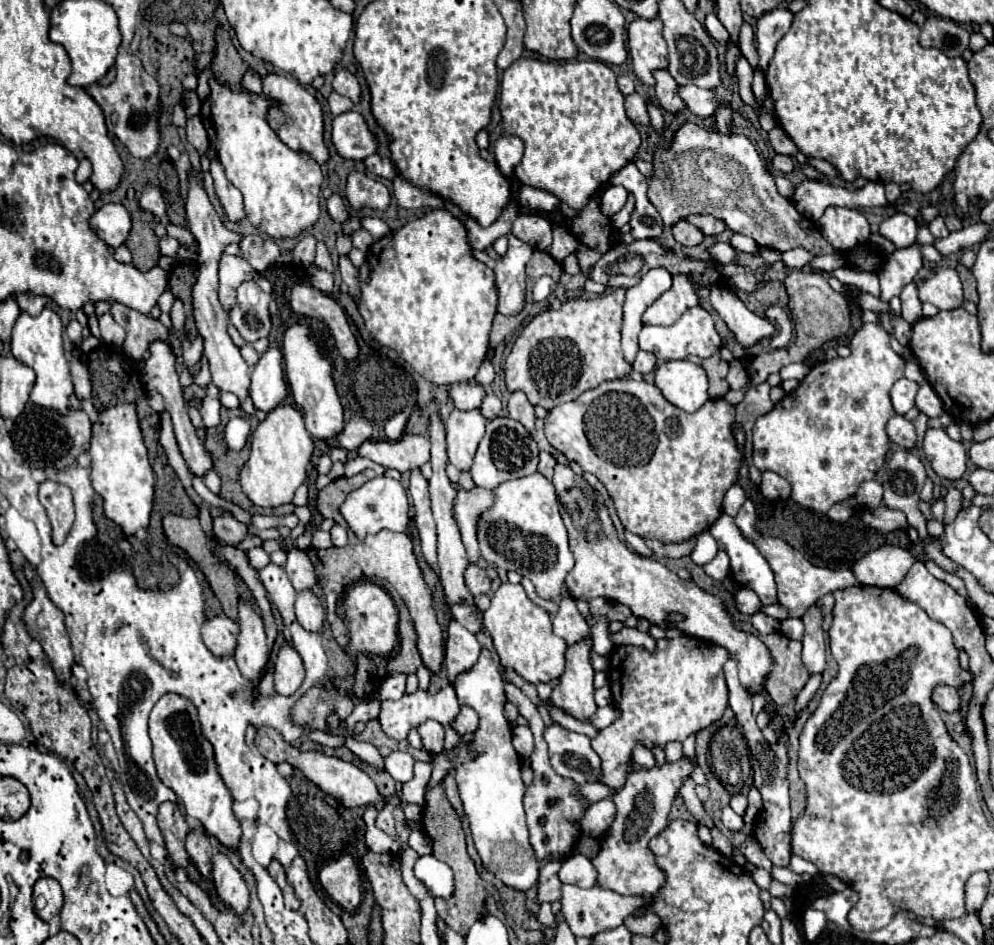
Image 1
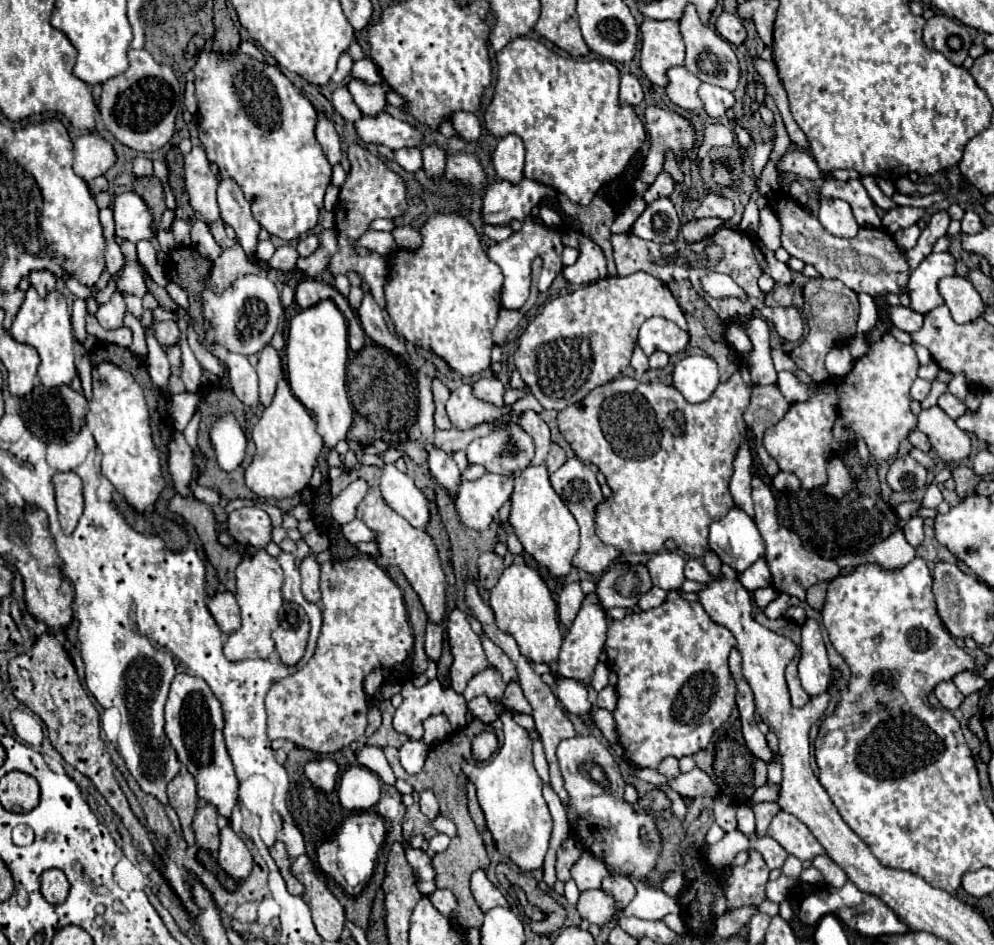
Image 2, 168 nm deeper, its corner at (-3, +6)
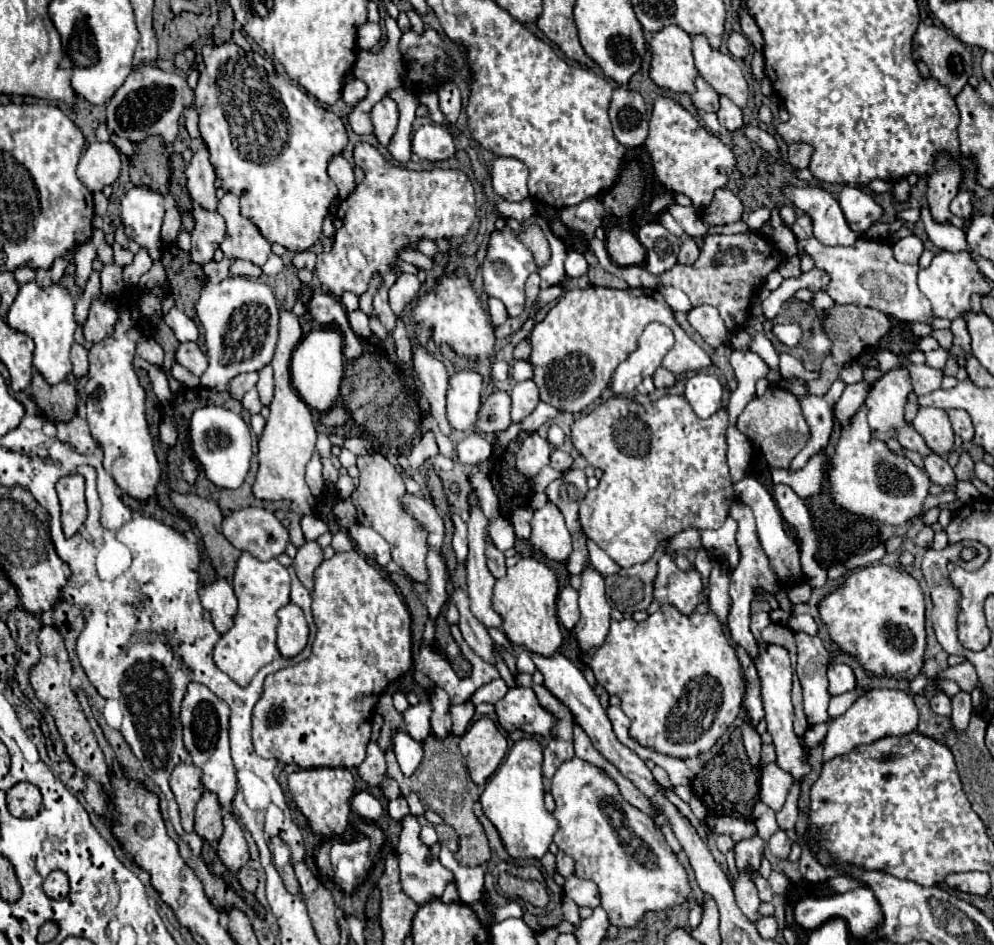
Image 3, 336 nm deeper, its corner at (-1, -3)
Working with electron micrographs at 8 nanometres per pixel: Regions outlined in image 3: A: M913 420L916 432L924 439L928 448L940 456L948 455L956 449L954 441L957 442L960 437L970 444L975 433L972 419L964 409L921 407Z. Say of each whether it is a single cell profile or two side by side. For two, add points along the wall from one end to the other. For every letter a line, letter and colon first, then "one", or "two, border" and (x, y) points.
A: two, border (946, 410), (945, 412), (956, 439)

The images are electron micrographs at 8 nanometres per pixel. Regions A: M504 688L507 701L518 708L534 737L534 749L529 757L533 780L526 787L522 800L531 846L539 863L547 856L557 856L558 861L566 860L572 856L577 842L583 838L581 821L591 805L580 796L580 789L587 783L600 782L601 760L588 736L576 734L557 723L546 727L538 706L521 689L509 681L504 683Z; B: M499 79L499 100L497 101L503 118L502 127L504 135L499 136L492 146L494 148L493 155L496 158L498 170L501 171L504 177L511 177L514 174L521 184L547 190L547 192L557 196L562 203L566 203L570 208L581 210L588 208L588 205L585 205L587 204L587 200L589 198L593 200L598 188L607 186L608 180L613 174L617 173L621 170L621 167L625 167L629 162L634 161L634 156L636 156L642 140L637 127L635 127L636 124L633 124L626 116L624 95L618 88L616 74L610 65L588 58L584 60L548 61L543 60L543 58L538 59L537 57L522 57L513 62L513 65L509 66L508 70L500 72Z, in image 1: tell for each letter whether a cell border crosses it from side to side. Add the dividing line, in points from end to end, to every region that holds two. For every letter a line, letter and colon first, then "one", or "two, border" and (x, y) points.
A: two, border (545, 726), (542, 736), (547, 745), (550, 764), (560, 775), (568, 776), (581, 785)
B: two, border (504, 135), (516, 135), (524, 144), (523, 155), (514, 167), (514, 173)

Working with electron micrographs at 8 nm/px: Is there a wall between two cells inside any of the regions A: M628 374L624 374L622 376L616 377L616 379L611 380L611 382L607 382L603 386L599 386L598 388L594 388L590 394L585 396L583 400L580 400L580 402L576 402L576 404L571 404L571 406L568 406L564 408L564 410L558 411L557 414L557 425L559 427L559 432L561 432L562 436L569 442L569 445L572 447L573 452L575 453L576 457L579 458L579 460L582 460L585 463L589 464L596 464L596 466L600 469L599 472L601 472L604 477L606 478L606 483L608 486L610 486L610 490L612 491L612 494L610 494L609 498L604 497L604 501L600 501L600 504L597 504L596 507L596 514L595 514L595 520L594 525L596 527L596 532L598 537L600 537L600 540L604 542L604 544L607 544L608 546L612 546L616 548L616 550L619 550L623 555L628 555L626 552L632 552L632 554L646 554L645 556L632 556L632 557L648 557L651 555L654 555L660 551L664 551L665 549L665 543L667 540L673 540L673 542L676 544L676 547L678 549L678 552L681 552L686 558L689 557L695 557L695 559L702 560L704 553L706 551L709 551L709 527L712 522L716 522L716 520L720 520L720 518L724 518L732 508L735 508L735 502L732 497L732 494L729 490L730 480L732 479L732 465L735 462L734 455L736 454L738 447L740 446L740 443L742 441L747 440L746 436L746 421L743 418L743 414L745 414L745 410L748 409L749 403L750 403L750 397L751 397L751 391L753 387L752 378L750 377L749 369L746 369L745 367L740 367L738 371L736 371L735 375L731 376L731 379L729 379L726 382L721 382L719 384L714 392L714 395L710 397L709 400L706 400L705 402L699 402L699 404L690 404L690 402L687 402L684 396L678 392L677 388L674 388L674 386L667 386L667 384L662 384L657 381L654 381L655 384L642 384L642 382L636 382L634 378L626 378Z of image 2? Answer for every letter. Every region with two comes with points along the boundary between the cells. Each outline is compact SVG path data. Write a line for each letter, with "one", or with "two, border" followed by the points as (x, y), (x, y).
A: one

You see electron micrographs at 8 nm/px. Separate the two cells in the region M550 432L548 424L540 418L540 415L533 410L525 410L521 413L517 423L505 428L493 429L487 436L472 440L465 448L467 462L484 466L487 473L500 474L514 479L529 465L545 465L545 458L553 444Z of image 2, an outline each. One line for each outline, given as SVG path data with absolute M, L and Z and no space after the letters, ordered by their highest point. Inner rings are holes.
M525 410L521 413L518 422L534 443L535 453L533 453L531 466L545 465L545 458L553 444L548 424L533 410Z
M519 422L493 429L487 436L472 440L465 448L469 464L482 465L487 473L512 479L531 465L533 453L535 447L532 438L524 432Z

